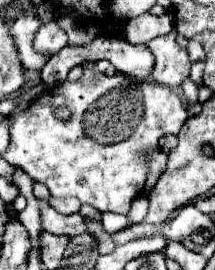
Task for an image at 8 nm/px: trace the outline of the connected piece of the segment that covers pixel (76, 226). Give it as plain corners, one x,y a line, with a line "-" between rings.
41,201
41,225
45,227
45,231
49,231
53,235
77,237
77,235
89,233
87,227
85,227
83,217
79,213
75,213
75,215
61,215
47,201

